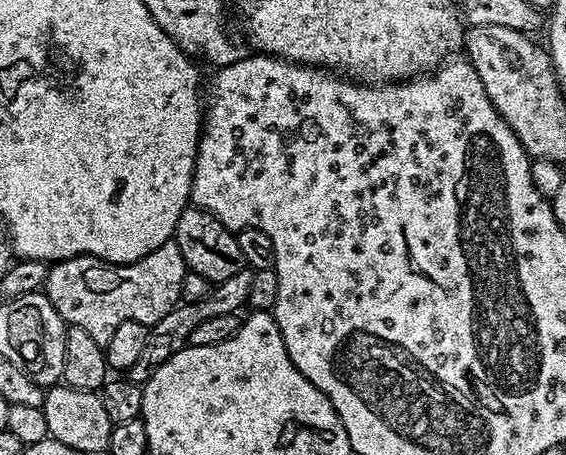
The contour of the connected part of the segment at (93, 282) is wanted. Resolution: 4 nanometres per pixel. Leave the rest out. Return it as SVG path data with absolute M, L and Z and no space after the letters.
M173 240L154 248L154 252L142 256L142 260L125 266L117 266L115 262L103 262L101 258L87 256L67 258L65 262L49 265L42 293L48 297L63 322L68 326L83 328L93 340L98 340L98 344L105 347L110 336L114 336L114 328L118 328L118 324L141 322L144 326L152 327L178 306L182 302L182 280L189 272L187 264L182 260L182 252Z

